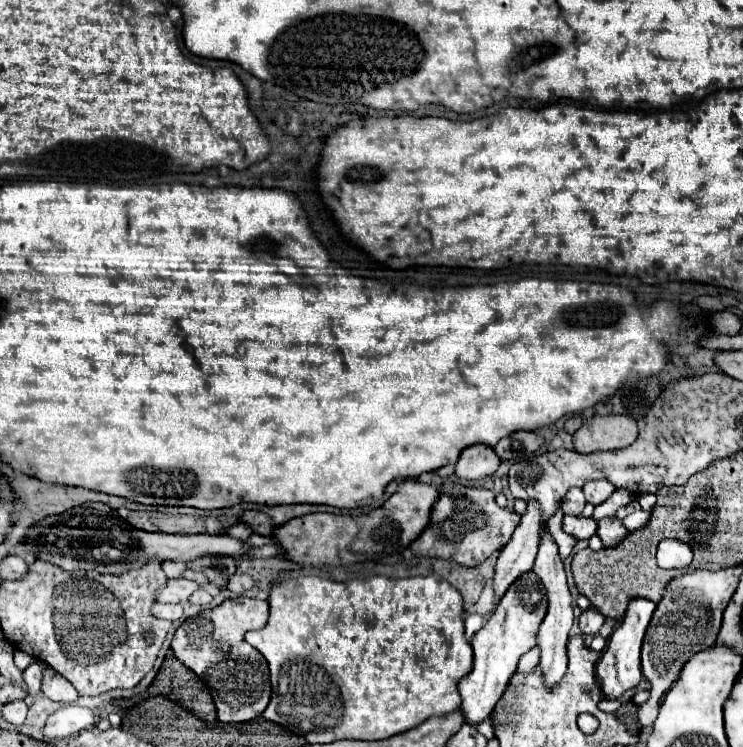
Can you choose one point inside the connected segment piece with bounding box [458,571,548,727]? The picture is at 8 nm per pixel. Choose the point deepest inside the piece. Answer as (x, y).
(510, 631)

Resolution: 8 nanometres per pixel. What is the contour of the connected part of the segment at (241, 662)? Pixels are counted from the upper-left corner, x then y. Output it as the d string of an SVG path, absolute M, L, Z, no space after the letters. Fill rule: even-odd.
M250 597L226 599L216 609L186 619L172 639L174 655L188 669L192 669L212 693L218 721L222 723L244 723L260 717L270 703L272 687L266 659L260 651L244 641L244 633L250 629L262 629L266 625L266 619L268 601Z

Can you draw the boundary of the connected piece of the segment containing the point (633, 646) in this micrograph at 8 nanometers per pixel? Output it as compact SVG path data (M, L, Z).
M632 599L622 623L616 627L616 631L608 637L604 651L600 653L600 661L596 665L596 679L602 687L602 695L608 701L620 699L626 691L638 687L642 681L642 669L640 669L640 647L646 633L646 627L654 615L656 605L648 599Z

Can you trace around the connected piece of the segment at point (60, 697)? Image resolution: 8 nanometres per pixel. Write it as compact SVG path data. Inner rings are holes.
M44 665L43 667L43 680L42 692L48 699L58 701L58 703L72 703L78 699L76 689L72 687L72 683L68 679L64 679L60 673L56 673L52 667Z

